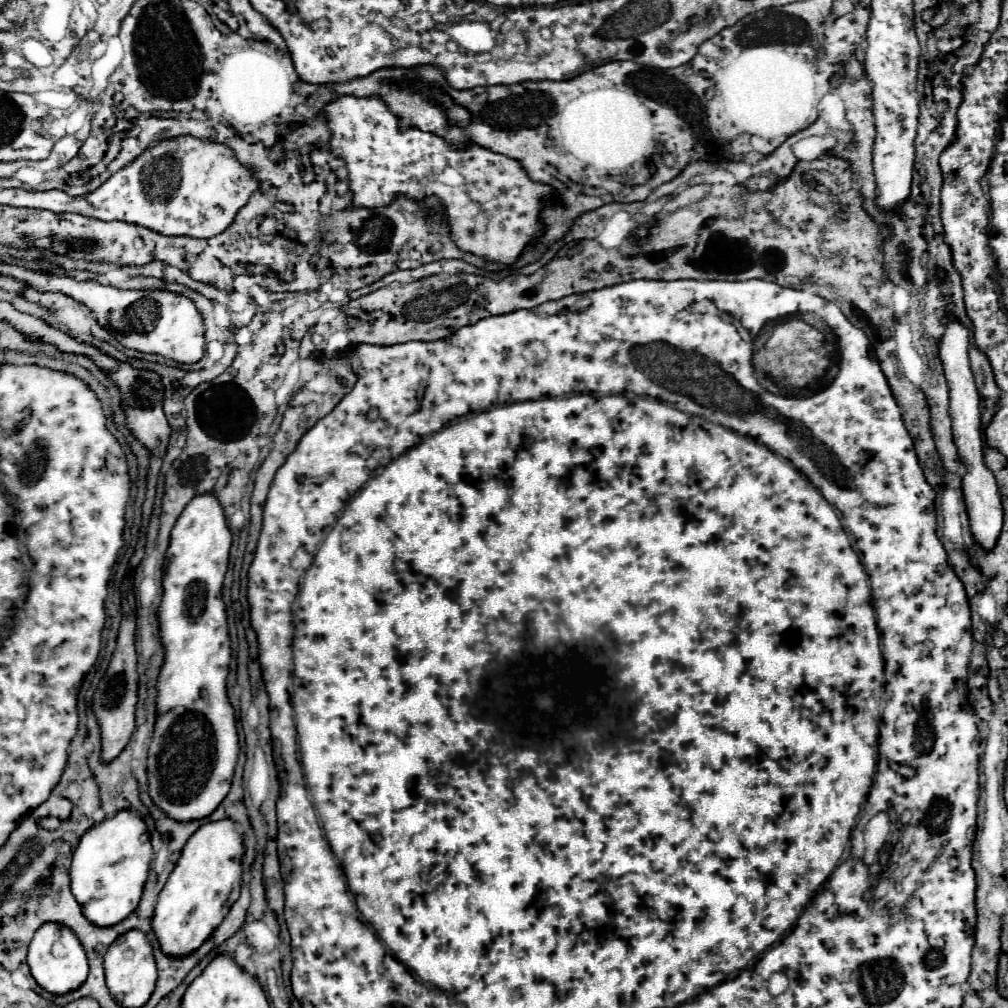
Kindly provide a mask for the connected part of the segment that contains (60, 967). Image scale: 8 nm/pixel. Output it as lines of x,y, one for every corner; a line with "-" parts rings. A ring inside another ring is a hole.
46,922
36,930
28,946
28,966
34,980
52,994
72,992
78,986
82,986
82,982
88,976
88,958
76,932
58,922

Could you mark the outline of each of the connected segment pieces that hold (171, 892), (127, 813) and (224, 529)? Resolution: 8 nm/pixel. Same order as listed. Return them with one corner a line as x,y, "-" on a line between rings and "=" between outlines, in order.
230,818
206,822
188,838
154,910
154,934
166,954
182,956
198,950
220,926
240,894
242,856
244,836
240,824
=
120,810
112,818
92,826
78,842
72,866
72,894
78,898
86,918
96,926
114,926
130,916
142,896
152,860
152,844
146,822
136,810
=
196,494
178,516
164,562
164,596
160,604
160,634
166,650
164,666
158,678
158,720
154,738
148,750
148,782
150,796
170,818
188,822
210,816
230,790
234,766
238,760
238,732
234,708
228,700
226,678
232,658
228,636
226,606
222,600
224,574
228,570
228,554
232,546
232,532
226,524
222,504
216,494

